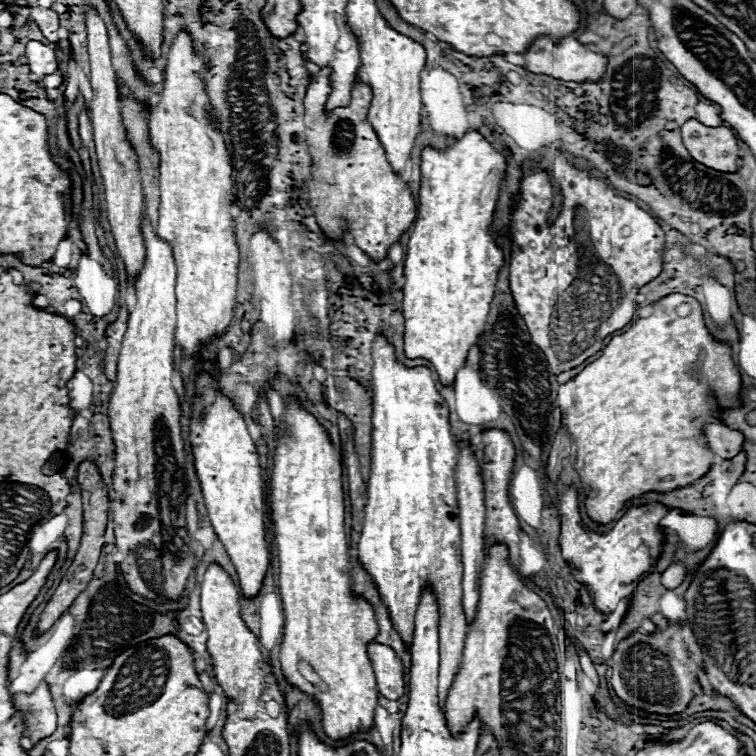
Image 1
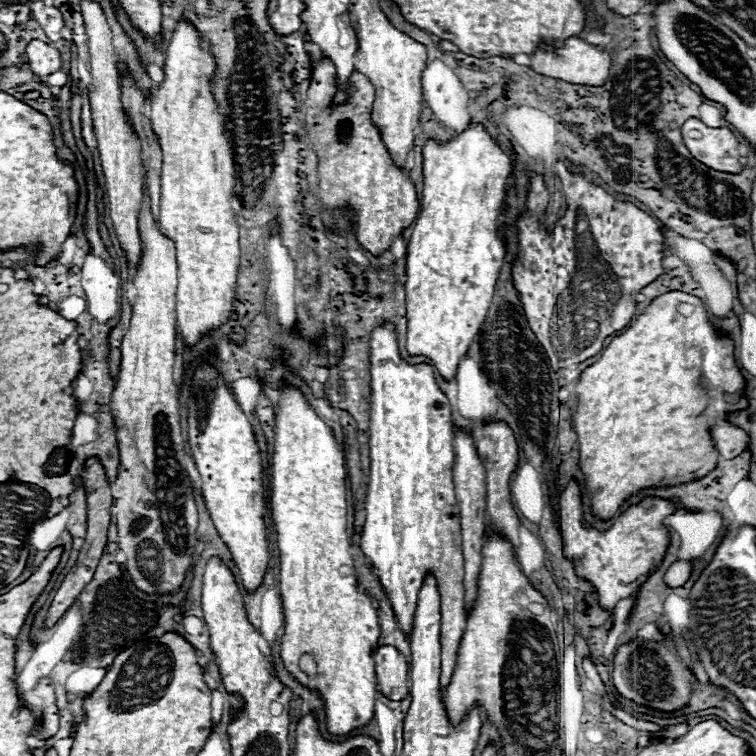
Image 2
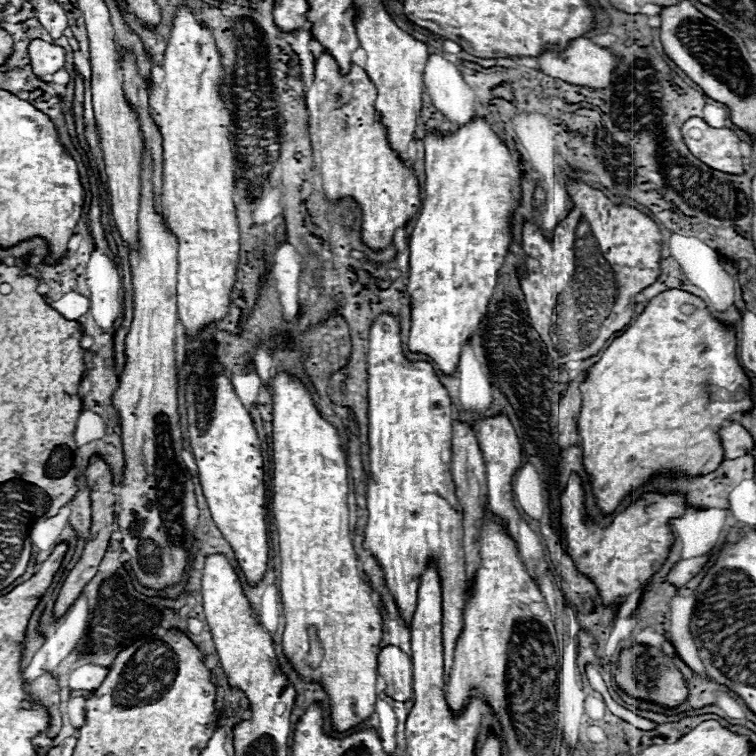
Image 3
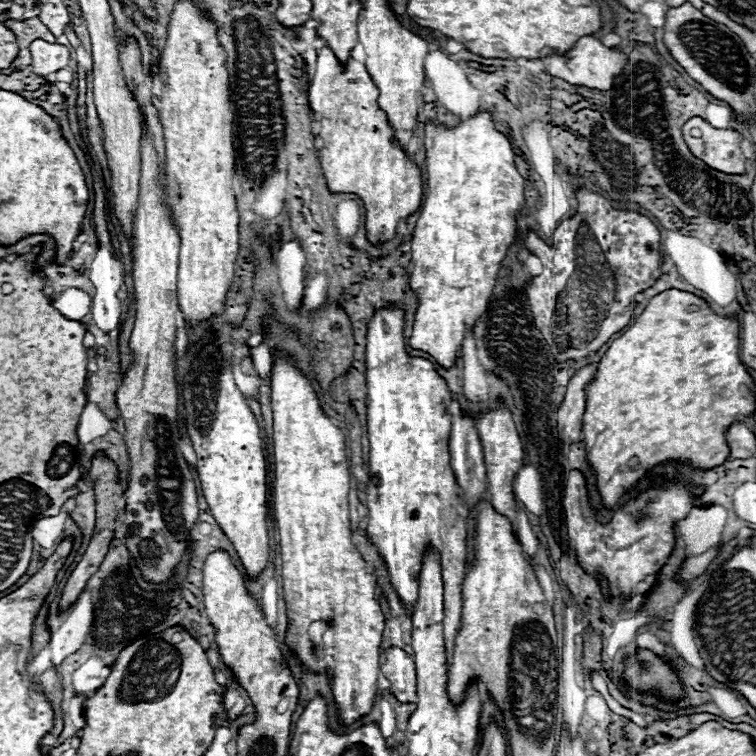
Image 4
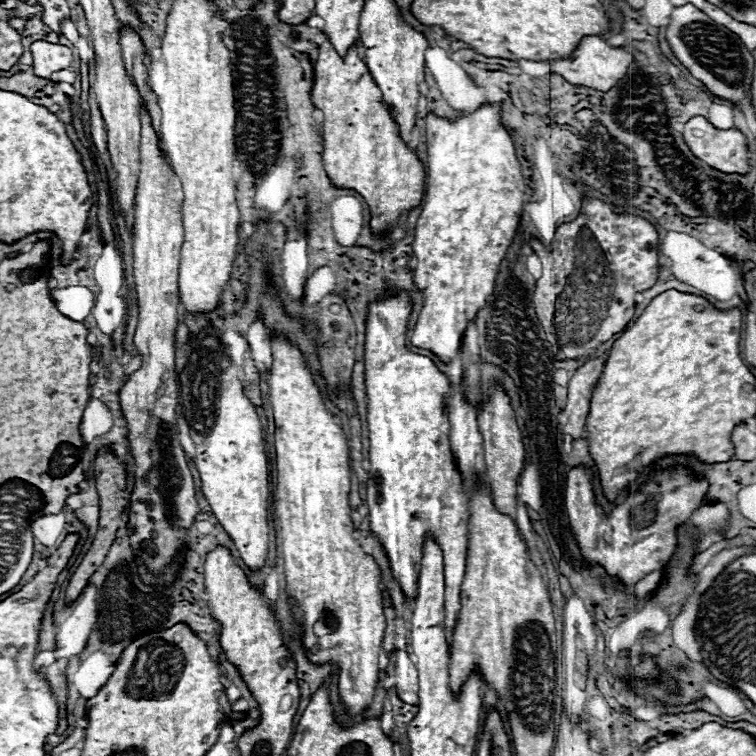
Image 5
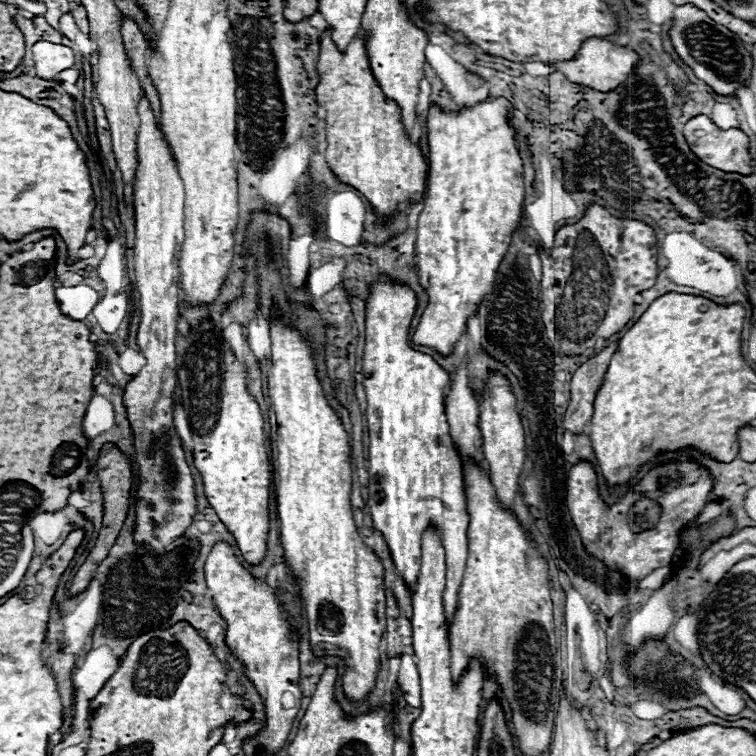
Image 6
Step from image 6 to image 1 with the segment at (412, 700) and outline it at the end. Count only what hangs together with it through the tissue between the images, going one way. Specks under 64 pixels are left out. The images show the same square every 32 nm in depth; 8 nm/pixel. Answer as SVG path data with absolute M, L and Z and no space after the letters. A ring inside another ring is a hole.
M370 642L366 646L366 654L372 662L378 692L388 700L398 700L404 694L404 674L402 674L402 660L396 658L390 646Z

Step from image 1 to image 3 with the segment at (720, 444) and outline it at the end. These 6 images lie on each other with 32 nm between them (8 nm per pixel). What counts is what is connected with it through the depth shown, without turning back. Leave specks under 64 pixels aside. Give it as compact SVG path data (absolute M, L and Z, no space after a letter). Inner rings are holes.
M724 422L718 430L718 436L724 450L724 460L732 460L742 454L752 454L754 450L754 440L750 432L736 422Z

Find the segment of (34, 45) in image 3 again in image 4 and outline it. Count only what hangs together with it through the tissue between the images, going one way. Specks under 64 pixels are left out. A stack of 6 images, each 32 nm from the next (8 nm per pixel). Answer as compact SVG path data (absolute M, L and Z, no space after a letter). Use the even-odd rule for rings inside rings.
M34 40L30 44L32 54L32 70L38 76L48 76L52 72L58 72L60 68L68 66L68 48L60 44L50 44L44 40Z

